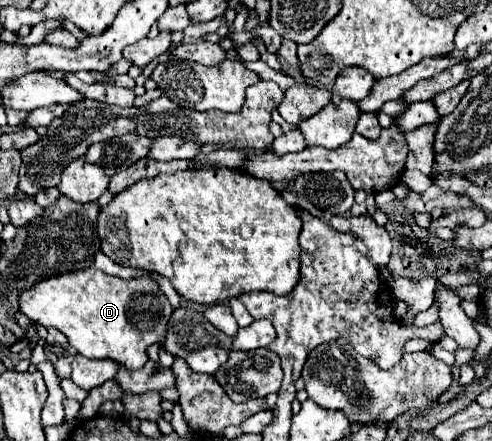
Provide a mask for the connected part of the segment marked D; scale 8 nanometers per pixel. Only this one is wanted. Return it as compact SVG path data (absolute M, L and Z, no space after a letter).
M97 267L39 281L19 297L19 311L43 327L59 329L83 357L111 359L129 371L147 361L147 347L163 341L173 307L153 279L119 279Z

